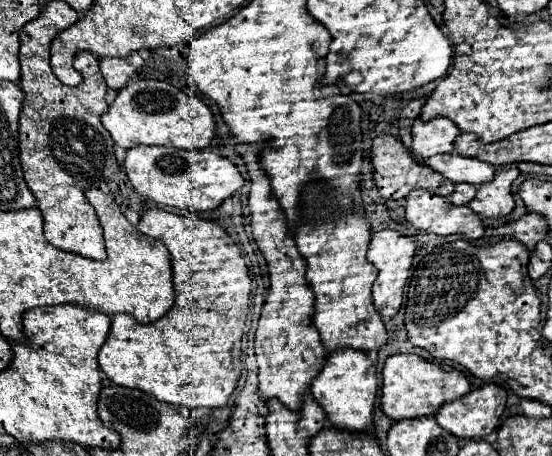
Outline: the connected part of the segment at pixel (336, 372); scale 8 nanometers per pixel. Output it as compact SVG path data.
M337 348L327 356L325 368L309 384L309 392L325 410L331 426L339 430L365 432L373 420L373 402L377 394L377 376L375 364L367 352L355 348Z

